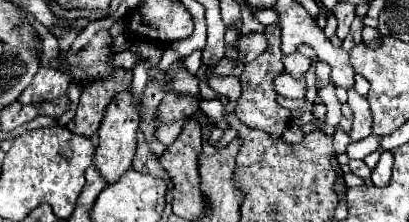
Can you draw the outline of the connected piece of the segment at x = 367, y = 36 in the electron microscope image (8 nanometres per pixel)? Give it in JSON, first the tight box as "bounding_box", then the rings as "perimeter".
{"bounding_box":[363,27,381,47],"perimeter":[[[363,27],[363,43],[369,47],[379,47],[381,45],[381,33],[371,27]]]}

